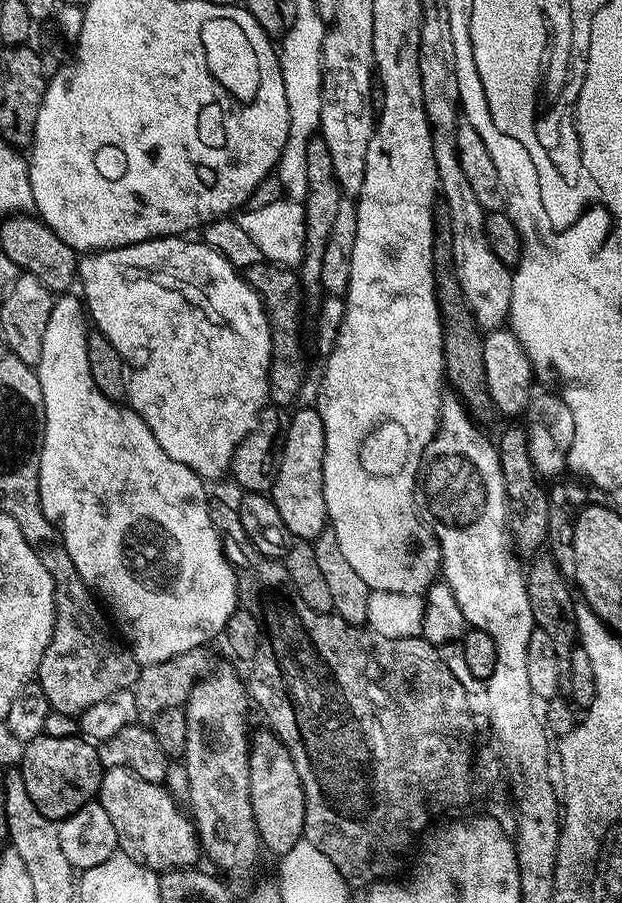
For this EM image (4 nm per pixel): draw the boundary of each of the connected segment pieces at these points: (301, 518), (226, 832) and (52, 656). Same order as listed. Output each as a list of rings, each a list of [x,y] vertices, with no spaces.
[[[315,406],[297,407],[288,417],[286,442],[282,446],[276,481],[271,490],[274,506],[286,522],[286,530],[300,542],[312,542],[329,527],[326,498],[324,497],[324,455],[326,430],[322,426],[320,411]]]
[[[220,666],[213,667],[203,680],[198,681],[183,707],[186,750],[182,761],[190,778],[186,804],[203,855],[206,860],[208,856],[213,869],[221,868],[216,870],[229,881],[246,879],[262,853],[250,802],[250,736],[244,733],[248,728],[247,708],[250,708],[250,697],[242,676],[232,668]]]
[[[100,620],[54,622],[50,646],[46,646],[46,654],[42,654],[38,673],[40,689],[46,694],[51,711],[79,717],[81,712],[94,706],[94,702],[102,702],[107,695],[135,684],[141,665],[114,632],[112,637],[112,632],[110,624],[100,624]]]

